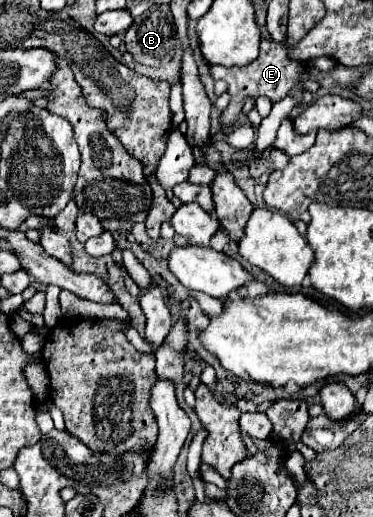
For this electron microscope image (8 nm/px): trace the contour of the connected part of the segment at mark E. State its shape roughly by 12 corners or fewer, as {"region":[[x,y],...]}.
{"region":[[261,41],[245,67],[209,67],[229,85],[231,103],[221,115],[233,125],[247,97],[273,103],[301,83],[303,65],[287,47]]}

